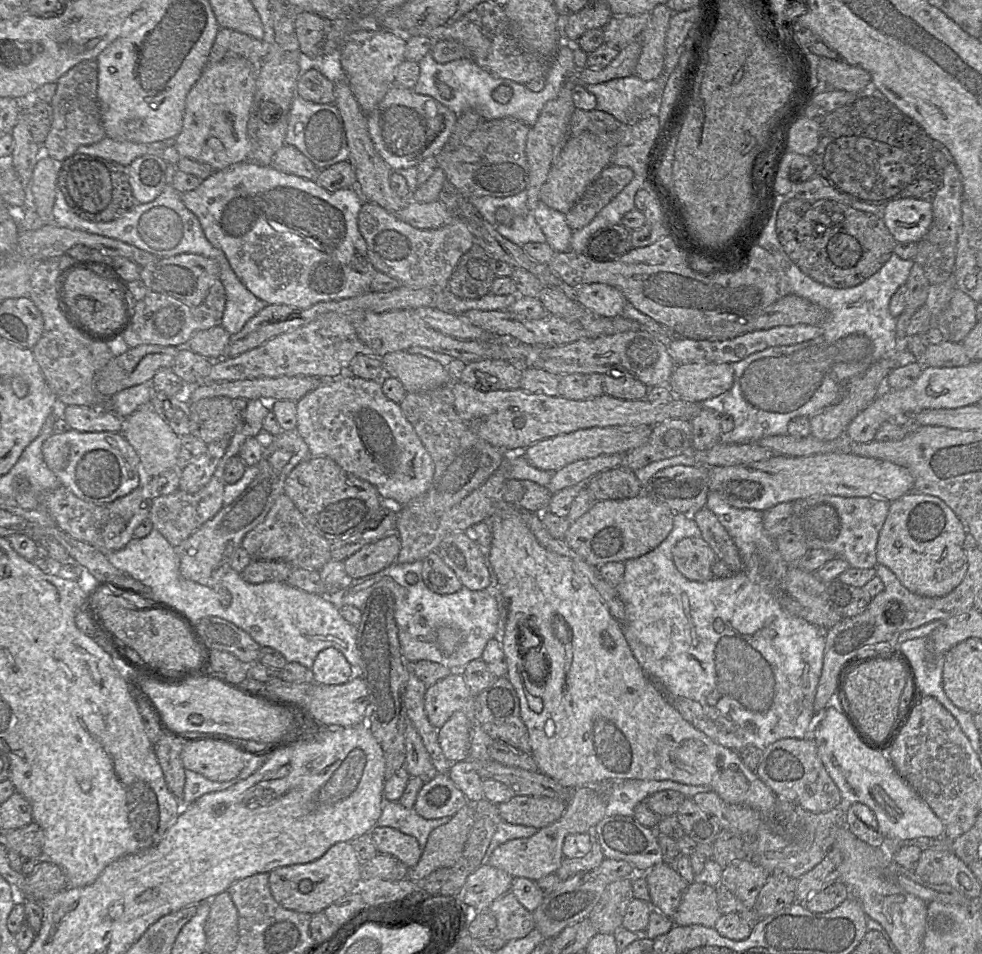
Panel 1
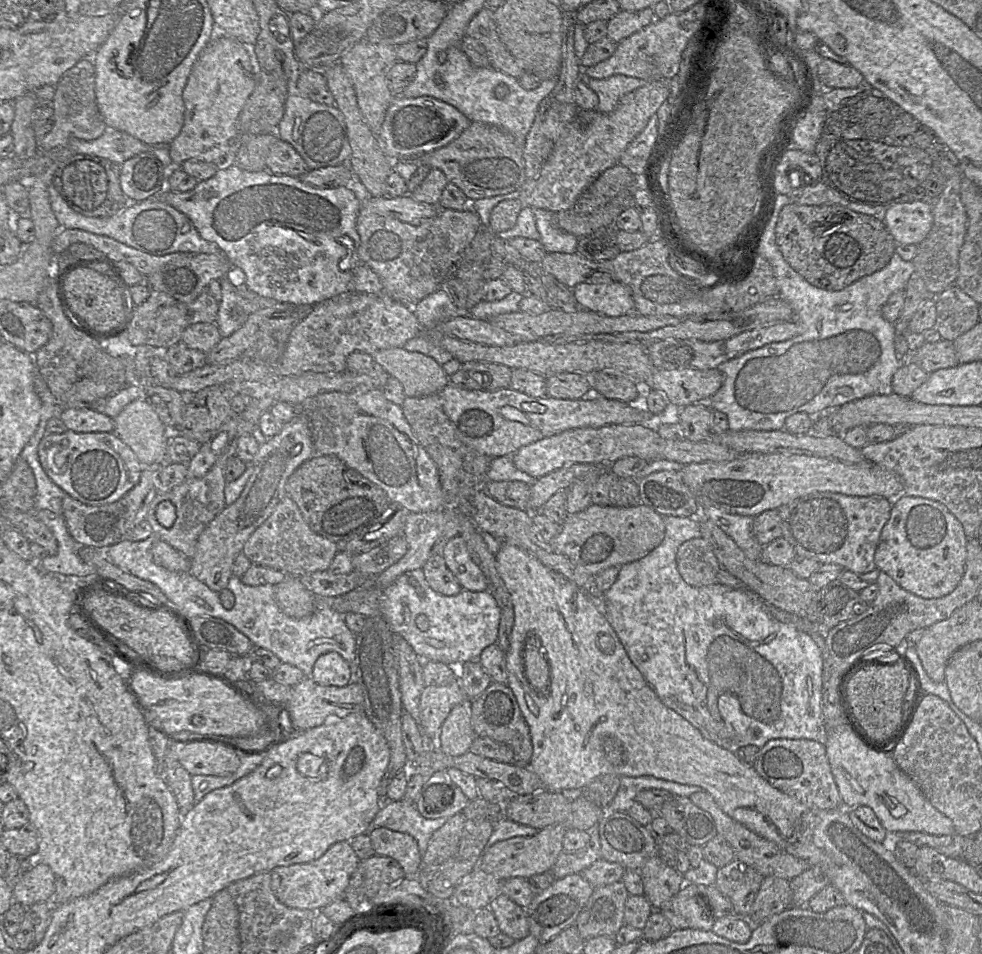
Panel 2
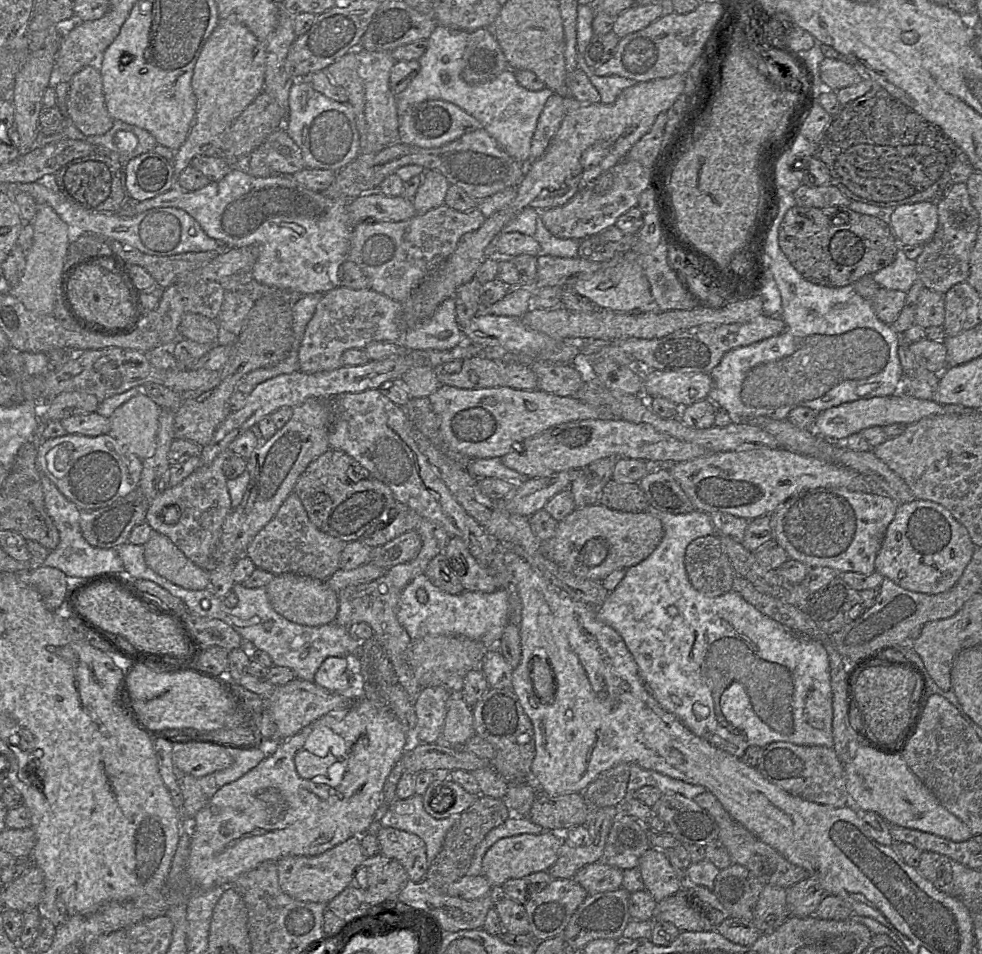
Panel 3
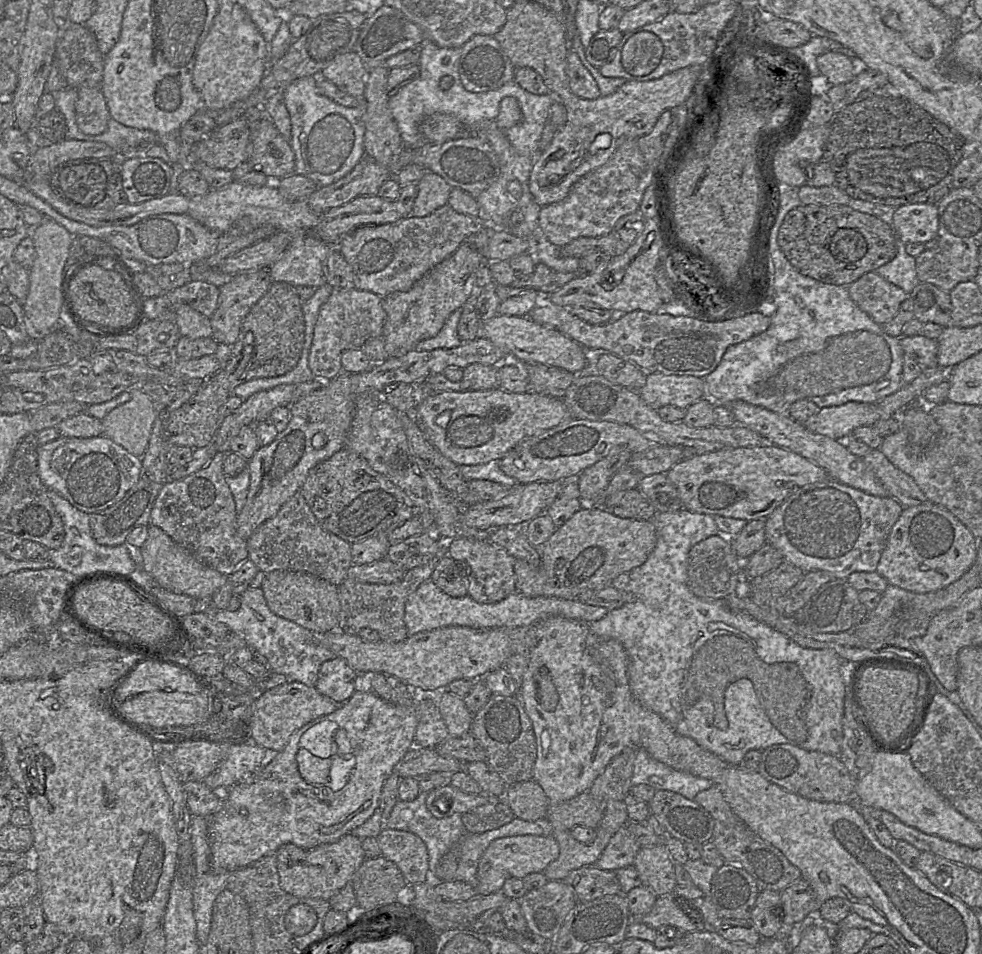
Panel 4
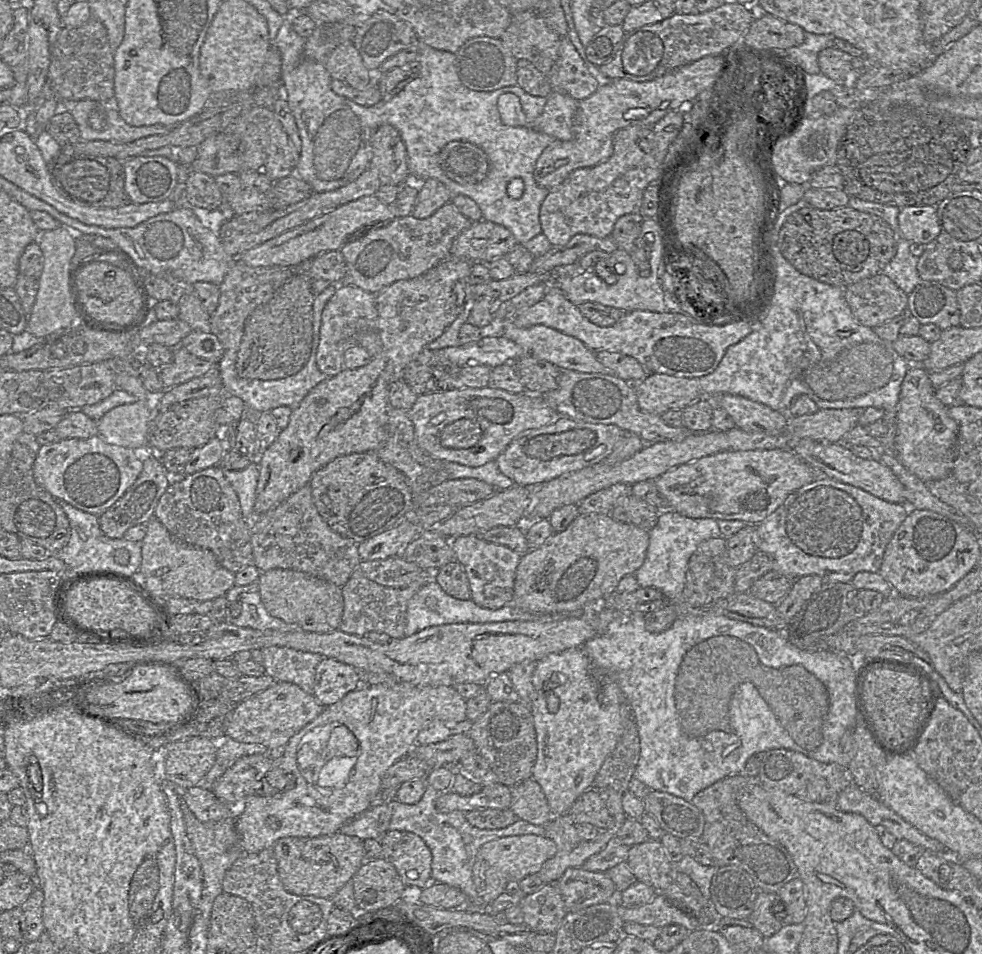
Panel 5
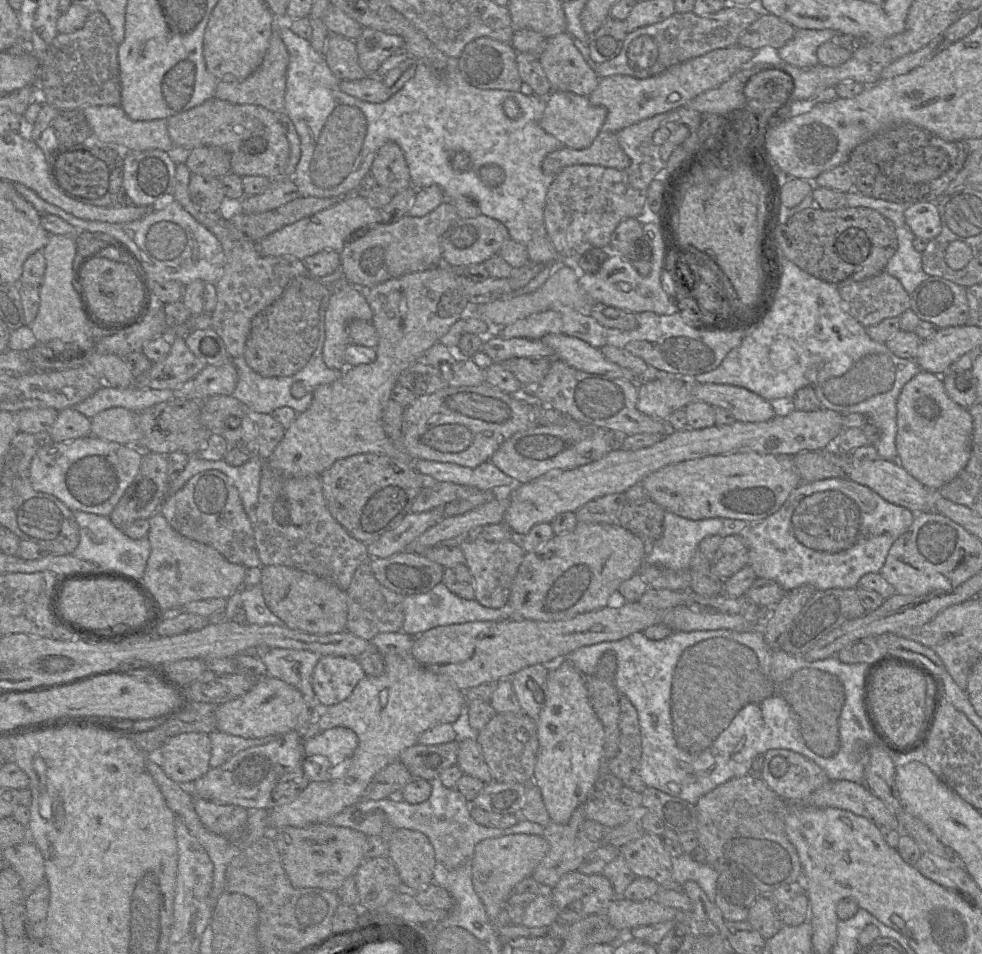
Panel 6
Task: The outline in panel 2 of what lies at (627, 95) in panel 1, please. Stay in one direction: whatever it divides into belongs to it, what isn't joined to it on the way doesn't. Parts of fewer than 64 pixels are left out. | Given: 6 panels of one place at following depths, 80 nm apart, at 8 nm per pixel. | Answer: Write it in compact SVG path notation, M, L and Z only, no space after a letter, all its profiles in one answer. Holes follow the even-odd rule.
M617 74L606 79L594 79L584 76L582 79L598 95L598 111L610 113L616 109L620 100L630 92L647 85L649 82L635 77Z

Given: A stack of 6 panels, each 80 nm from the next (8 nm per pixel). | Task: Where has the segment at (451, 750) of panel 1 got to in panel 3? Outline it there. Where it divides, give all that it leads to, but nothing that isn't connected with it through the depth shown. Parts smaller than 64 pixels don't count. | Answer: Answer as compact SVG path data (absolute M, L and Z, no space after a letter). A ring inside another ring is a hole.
M452 694L446 702L446 717L441 740L452 747L462 747L473 735L473 712L460 694Z

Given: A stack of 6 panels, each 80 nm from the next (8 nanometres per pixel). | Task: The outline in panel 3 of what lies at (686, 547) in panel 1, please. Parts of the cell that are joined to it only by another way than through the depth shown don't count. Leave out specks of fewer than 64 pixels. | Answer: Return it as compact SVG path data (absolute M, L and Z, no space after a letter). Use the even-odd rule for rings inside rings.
M716 535L693 540L686 548L685 570L691 585L707 596L732 590L736 573Z

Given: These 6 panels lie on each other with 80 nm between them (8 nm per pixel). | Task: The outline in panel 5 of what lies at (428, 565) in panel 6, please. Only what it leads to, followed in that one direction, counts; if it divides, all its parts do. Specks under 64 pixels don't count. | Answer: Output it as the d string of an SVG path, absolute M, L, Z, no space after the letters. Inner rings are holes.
M397 556L361 561L358 569L362 571L366 578L392 588L407 587L422 571L416 563L405 561Z

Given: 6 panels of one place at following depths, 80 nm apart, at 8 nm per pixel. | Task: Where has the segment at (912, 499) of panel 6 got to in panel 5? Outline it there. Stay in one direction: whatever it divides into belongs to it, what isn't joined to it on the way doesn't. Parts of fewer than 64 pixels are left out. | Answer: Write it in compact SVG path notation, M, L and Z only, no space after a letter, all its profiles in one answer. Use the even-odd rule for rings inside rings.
M810 438L801 439L794 447L793 452L808 463L818 473L819 477L825 476L861 488L890 503L905 503L903 485L891 469L876 457L863 459L854 455L850 451L850 447L842 442L830 443Z

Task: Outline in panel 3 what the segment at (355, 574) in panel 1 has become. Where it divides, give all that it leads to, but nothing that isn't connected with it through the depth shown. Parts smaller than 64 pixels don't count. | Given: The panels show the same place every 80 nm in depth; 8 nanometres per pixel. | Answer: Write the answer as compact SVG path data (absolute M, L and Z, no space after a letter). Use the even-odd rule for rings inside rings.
M415 530L408 531L384 545L372 548L367 563L388 569L409 562L418 555L421 544L419 534Z

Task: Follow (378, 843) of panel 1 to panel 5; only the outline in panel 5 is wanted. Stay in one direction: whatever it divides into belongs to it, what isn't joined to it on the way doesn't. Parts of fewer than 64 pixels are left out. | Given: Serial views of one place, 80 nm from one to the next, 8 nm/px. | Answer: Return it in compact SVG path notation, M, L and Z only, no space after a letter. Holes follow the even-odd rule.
M388 830L379 839L382 857L397 870L405 886L426 887L431 880L432 854L418 835Z

